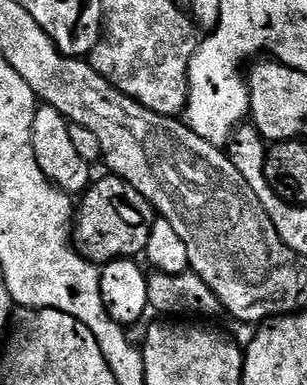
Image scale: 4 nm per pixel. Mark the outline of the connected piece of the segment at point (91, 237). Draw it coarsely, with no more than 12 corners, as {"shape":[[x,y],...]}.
{"shape":[[97,178],[72,244],[99,267],[145,254],[156,218],[136,187]]}

